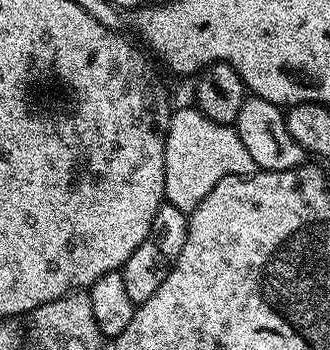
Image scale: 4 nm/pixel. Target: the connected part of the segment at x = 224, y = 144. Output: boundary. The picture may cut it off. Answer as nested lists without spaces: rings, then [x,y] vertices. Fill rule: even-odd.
[[[189,106],[171,113],[168,118],[166,150],[164,151],[164,198],[178,210],[192,213],[194,209],[227,176],[250,176],[257,171],[254,158],[246,151],[242,138],[230,124],[213,124],[199,108]]]

